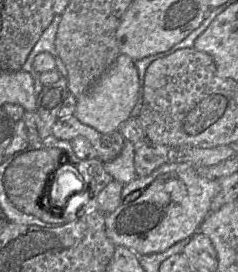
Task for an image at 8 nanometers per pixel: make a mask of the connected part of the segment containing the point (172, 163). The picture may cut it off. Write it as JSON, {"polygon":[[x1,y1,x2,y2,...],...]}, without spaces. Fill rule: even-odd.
{"polygon":[[170,160,150,175,124,185,119,206,106,214,106,234,115,246,127,247,137,255,163,252,198,232,218,191,218,179,200,176,186,161]]}

